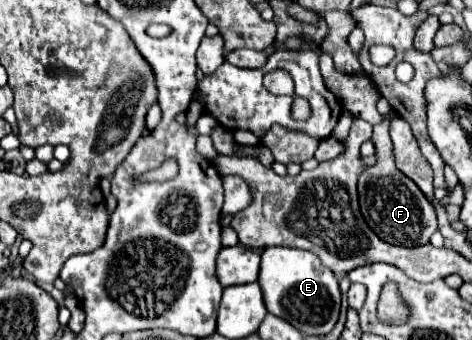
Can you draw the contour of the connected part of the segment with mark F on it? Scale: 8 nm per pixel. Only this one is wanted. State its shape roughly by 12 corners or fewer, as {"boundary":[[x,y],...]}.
{"boundary":[[388,121],[374,125],[378,163],[358,179],[360,209],[382,241],[426,245],[436,211],[398,175]]}

